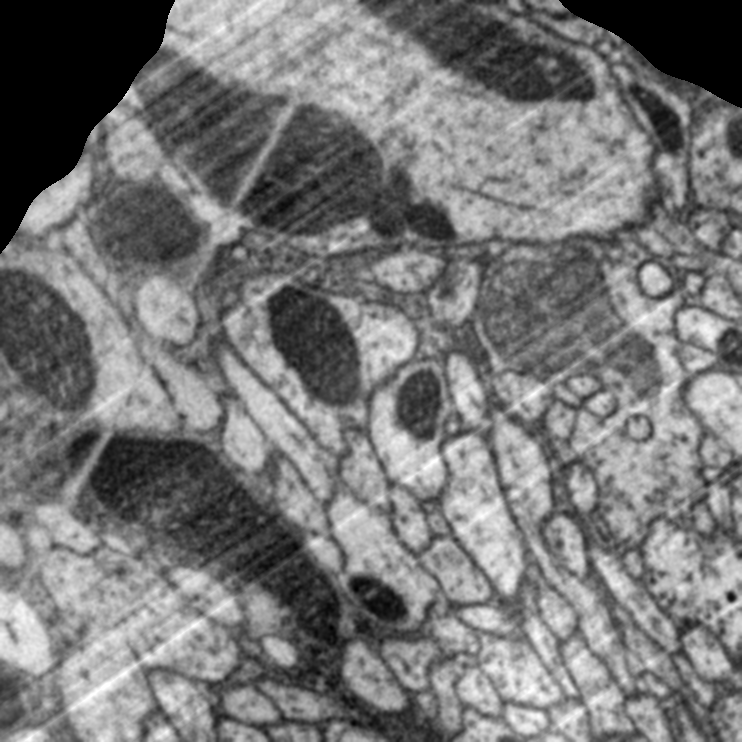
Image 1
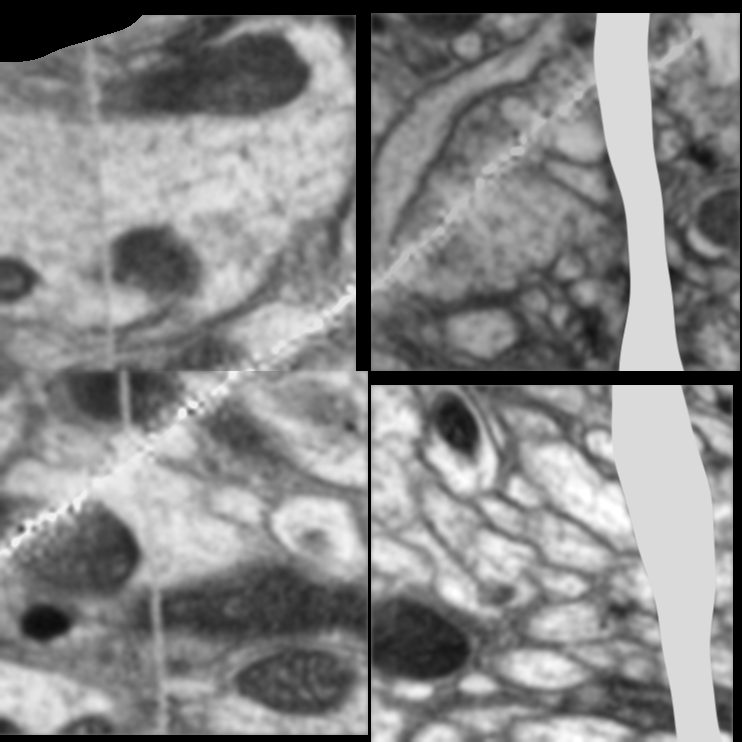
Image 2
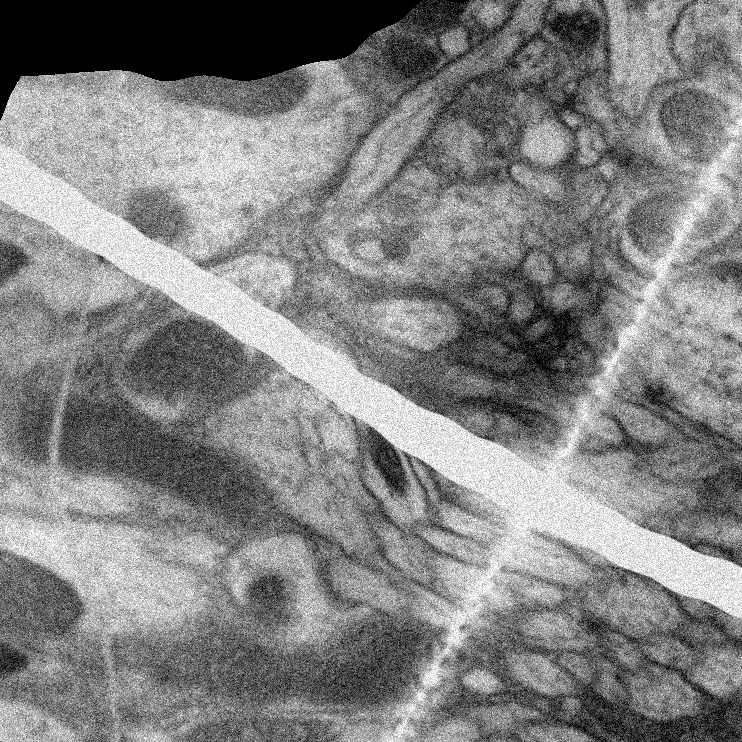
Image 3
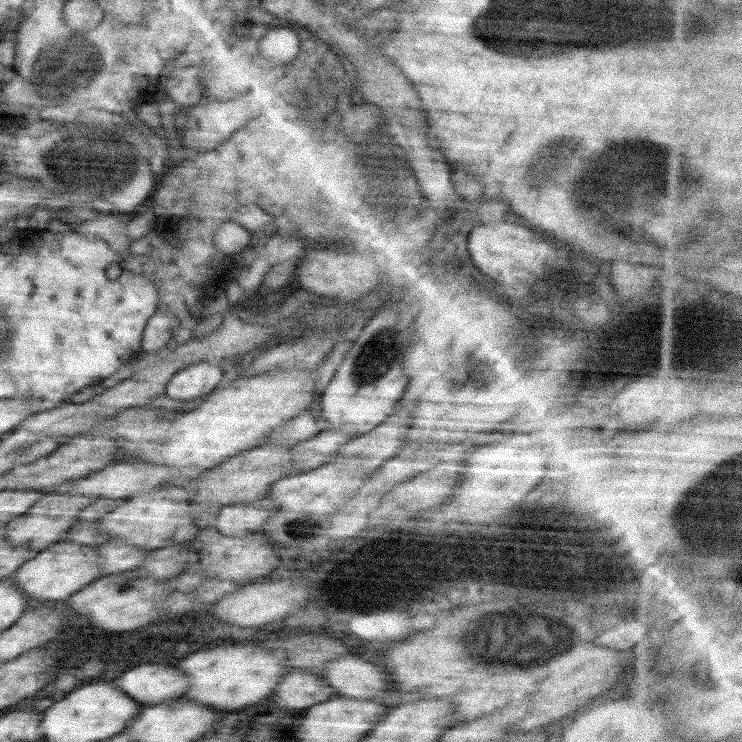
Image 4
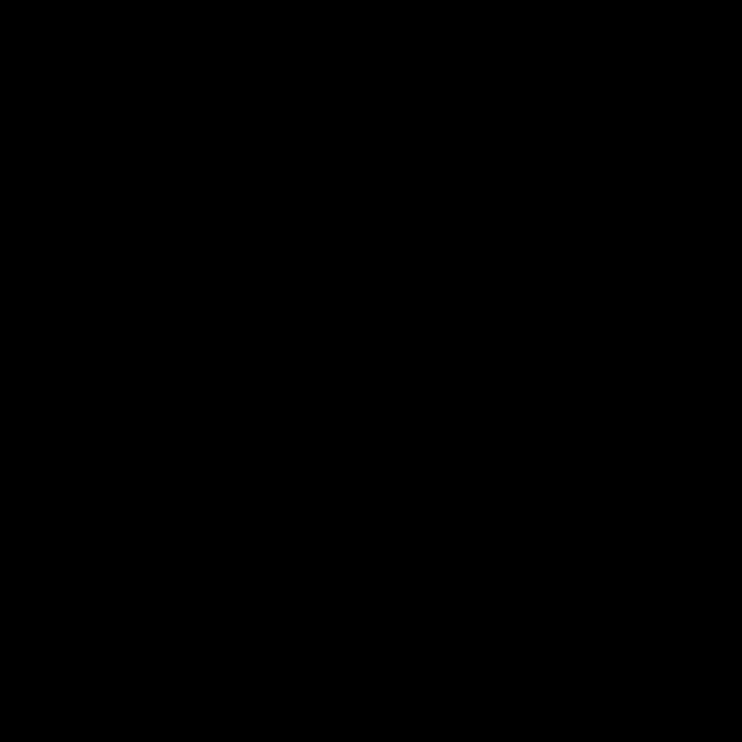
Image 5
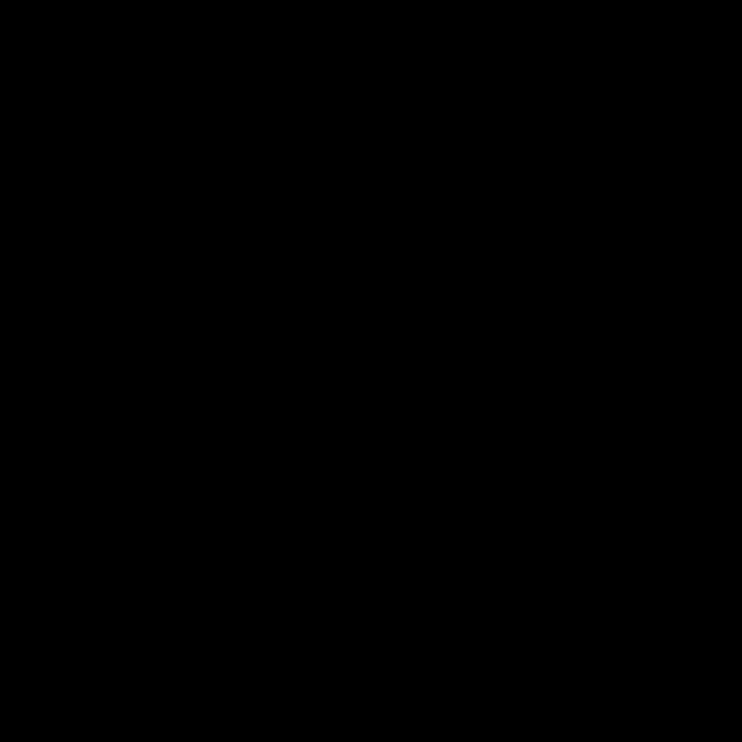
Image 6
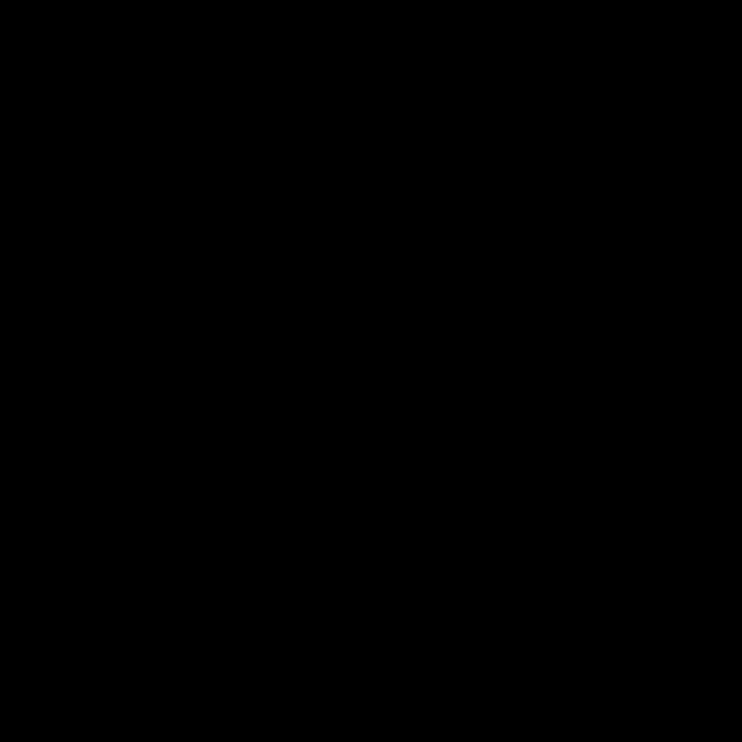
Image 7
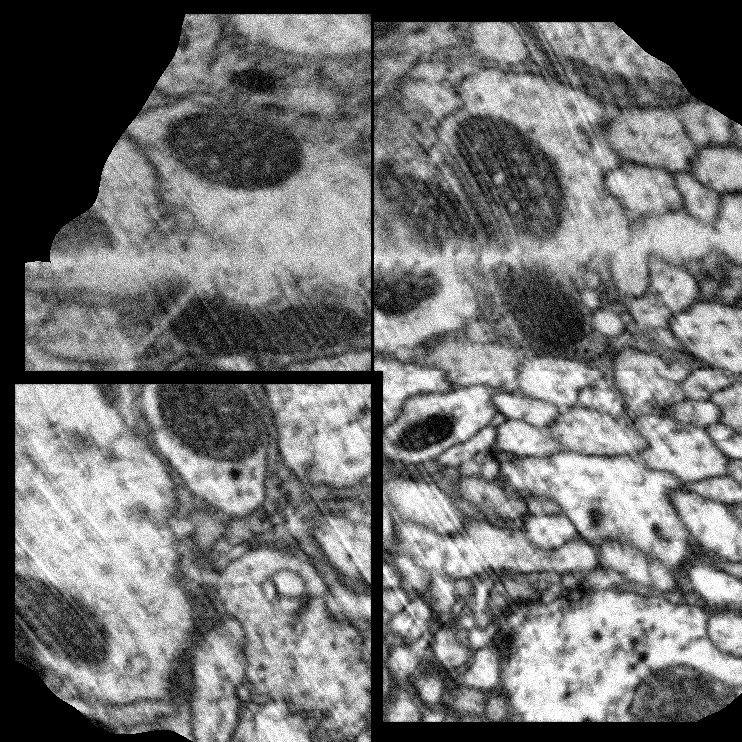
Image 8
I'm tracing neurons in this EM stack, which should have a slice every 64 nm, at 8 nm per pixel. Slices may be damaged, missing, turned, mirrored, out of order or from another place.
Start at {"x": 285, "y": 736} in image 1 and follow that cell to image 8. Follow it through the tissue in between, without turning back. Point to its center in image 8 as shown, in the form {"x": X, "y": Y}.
{"x": 677, "y": 288}

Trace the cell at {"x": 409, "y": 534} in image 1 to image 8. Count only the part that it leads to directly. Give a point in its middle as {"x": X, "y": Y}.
{"x": 543, "y": 414}

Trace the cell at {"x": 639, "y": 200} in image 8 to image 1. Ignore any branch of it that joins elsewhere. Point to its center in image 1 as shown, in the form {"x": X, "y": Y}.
{"x": 179, "y": 700}

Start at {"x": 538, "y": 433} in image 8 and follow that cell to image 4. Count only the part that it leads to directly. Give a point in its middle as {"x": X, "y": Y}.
{"x": 302, "y": 427}

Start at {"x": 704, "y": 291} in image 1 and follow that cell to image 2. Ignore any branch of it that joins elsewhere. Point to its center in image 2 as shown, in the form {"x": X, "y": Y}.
{"x": 670, "y": 141}

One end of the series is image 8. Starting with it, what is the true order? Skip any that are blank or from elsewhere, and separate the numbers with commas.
8, 3, 2, 4, 1

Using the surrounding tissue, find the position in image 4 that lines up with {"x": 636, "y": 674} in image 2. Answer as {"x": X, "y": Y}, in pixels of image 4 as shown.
{"x": 172, "y": 609}

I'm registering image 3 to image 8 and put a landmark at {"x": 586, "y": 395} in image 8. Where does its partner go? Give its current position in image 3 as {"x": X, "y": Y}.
{"x": 519, "y": 582}

